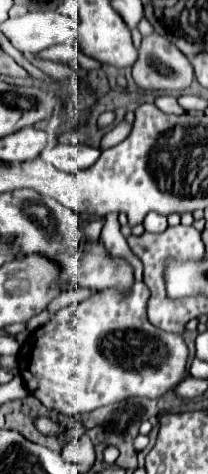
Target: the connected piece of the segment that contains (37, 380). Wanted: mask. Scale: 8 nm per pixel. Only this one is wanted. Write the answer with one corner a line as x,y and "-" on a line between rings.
136,272
134,288
126,298
112,290
106,290
88,298
86,304
70,304
58,310
22,344
18,354
20,376
28,392
34,394
48,410
64,416
80,416
124,398
160,398
186,378
188,346
182,336
164,332
150,324
150,320
146,318
146,304
150,294
140,278
142,272

